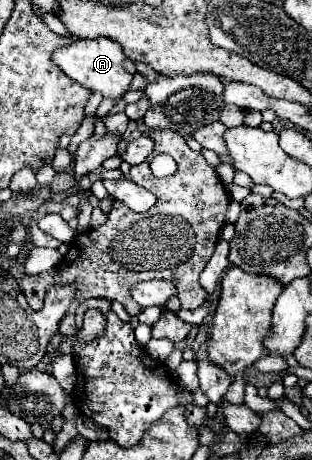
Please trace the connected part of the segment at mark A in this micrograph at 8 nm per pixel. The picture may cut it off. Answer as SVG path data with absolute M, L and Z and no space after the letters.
M77 39L75 43L57 49L53 53L53 61L55 65L61 67L61 71L71 77L73 81L77 81L79 85L83 85L89 91L99 91L105 99L121 99L131 85L131 79L135 75L135 63L123 53L121 45L115 45L115 41L111 39L91 39L91 41L83 41Z

